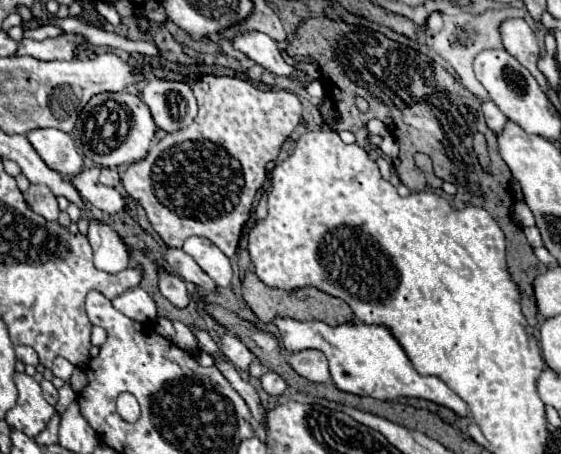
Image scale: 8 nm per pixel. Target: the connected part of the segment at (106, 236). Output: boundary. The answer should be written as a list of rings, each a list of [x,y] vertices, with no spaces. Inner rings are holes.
[[[91,219],[87,237],[93,247],[93,259],[97,269],[107,273],[119,273],[129,267],[129,255],[123,245],[123,239],[107,223]]]

